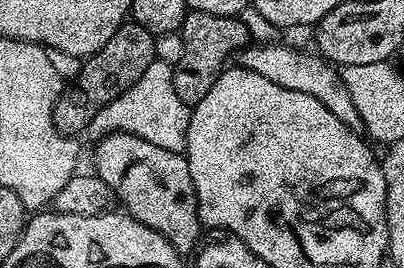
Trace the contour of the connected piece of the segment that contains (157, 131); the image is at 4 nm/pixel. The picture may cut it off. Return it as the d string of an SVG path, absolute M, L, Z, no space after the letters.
M154 58L153 63L143 69L143 77L139 77L135 85L97 110L89 122L87 135L96 141L116 131L126 131L135 137L143 137L143 141L151 141L151 145L159 145L159 149L184 152L190 110L190 104L183 102L177 92L174 64Z

